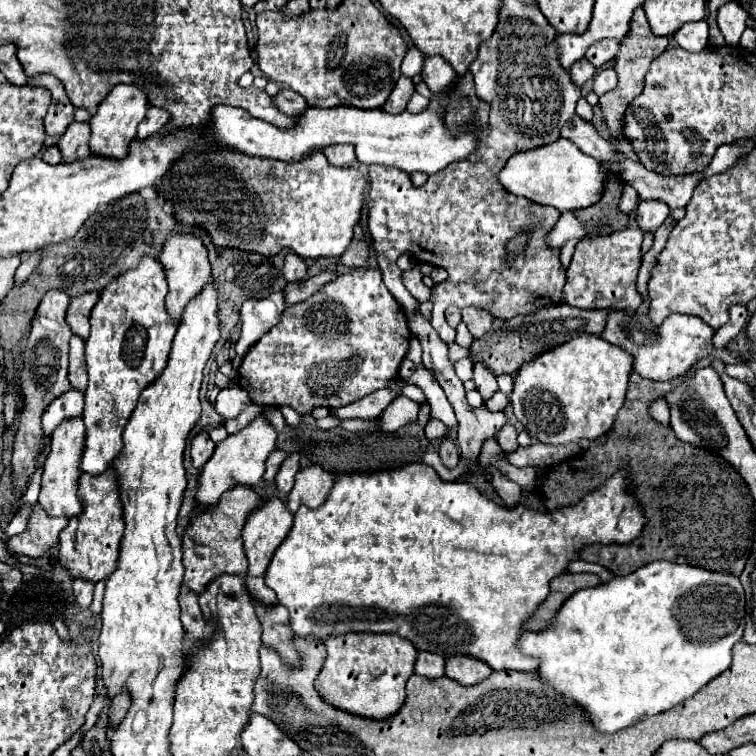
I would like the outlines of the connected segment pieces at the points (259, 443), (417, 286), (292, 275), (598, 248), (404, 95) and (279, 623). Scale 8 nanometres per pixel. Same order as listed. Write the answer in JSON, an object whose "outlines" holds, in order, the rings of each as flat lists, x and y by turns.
{"outlines":[[[259,414,251,422,251,426,245,426,235,436,231,434,223,442,219,442,211,460,203,466,203,472,199,474,199,490,195,496,197,502,201,506,217,504,221,494,227,492,233,486,233,482,247,484,247,486,257,484,265,474,265,460,275,450,275,442,277,442,277,432,273,430,273,426,269,424,269,420,263,414]],[[417,268,405,270,401,278,403,278,405,288,407,288,419,302,429,302,429,298,431,298,431,288,423,284,423,280,421,280,421,272,419,272]],[[289,252,287,258,285,258,285,268,283,268,283,274,289,282,295,282,295,280,303,280,305,274,307,274,307,264,303,258,299,258,297,254]],[[631,228,613,232,597,240,577,242,575,254,567,268,567,284,563,288,565,302,579,310,595,310,595,308,637,310,641,304,641,296,637,292,641,242,643,242,643,230,631,230]],[[401,76,401,78,397,80,391,96,389,96,387,102,383,104,383,110,385,110,385,112,403,112,413,92,415,92,415,86,413,86,411,78]],[[251,598,257,618,263,626,263,644,269,648,275,648,287,664,295,666,297,664,297,652,291,644,293,640,293,632,289,628,289,612,287,608,283,608,281,604,275,606,263,606,257,598]]]}

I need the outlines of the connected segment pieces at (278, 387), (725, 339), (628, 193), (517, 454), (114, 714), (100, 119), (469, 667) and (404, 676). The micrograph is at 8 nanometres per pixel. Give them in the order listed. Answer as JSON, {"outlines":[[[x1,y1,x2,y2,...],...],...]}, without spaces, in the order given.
{"outlines":[[[357,268,339,276,339,280,321,288,317,302,299,302,281,314,281,322,273,326,259,342,255,342,239,368,239,384,247,388,251,402,257,406,291,406,299,414,307,414,317,406,339,408,361,400,363,396,385,388,387,380,397,376,397,368,407,354,411,330,403,308,391,296,381,280,381,270]],[[735,306,731,312,735,312,735,314,731,314,731,320,723,326,723,328,719,328,713,337,713,345,715,348,723,348,745,328,745,324,747,324,747,320,749,320,749,312,747,312,747,308,745,306]],[[627,184,627,188,623,188,623,196,621,196,621,204,619,208,627,214,631,214,637,208,639,202,639,192,635,192,635,188,631,188,631,184]],[[535,442,525,448,517,448,513,454,507,454,507,460,513,466,551,466,557,464,569,456,579,454,583,448,579,444,567,444,567,446,551,446,543,442]],[[127,694,117,696,111,702,111,708,107,712,107,722,109,724,119,724,119,720,123,720,123,716,127,714,127,710,129,710,129,696]],[[119,84,99,104,97,114,91,118,91,152,107,158,125,158,129,142,137,136,137,126,147,114,147,94,141,88]],[[451,656,445,662,445,674,461,684,477,684,491,672,489,664,483,664,483,660,473,656]],[[343,634,325,638,327,658,319,674,319,692,337,708,373,720,393,716,405,700,405,682,413,674,417,650,395,634]]]}

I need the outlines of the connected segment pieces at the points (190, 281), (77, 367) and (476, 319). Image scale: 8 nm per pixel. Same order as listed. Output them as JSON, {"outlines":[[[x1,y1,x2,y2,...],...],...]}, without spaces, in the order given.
{"outlines":[[[173,232,173,234,169,234,169,238,163,244,159,260,165,266,165,276,167,276,167,282,169,282,169,292,167,292,167,298,165,298,167,312,171,314,171,318,175,316,175,320,179,322,181,312,187,306,187,302,193,296,197,296,211,278,211,264,207,260,207,248,205,248,201,236,185,234,185,232]],[[79,336,69,340,69,382,73,388,87,388,87,366,85,366,85,342]],[[475,306,461,308,461,314,463,314,463,322,467,324,469,332,475,338,485,336,491,330,493,320,495,320,495,316,491,316,491,312,483,312,483,308,475,308]]]}

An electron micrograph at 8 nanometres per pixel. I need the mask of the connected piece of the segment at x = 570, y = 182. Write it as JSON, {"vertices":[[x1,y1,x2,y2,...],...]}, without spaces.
{"vertices":[[565,138,555,140,555,144,545,144,543,148,513,154,499,172,499,182,511,194,525,196,537,204,553,206,559,212,587,208,595,204,603,192,603,174,599,170,599,162,583,154,573,142]]}

